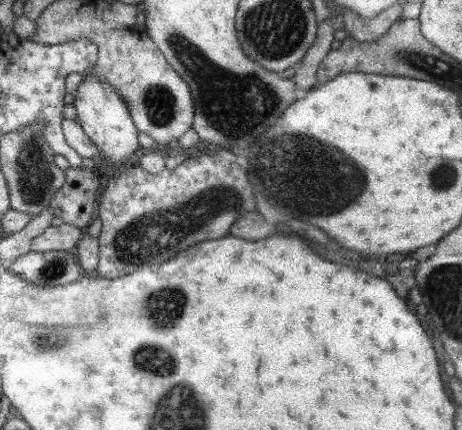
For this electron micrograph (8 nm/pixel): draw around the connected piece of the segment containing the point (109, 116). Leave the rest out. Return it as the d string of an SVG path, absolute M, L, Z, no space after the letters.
M84 74L75 97L73 106L86 136L100 148L100 154L105 159L110 159L108 165L122 167L126 157L130 157L138 149L138 131L124 98L102 76L90 74Z

